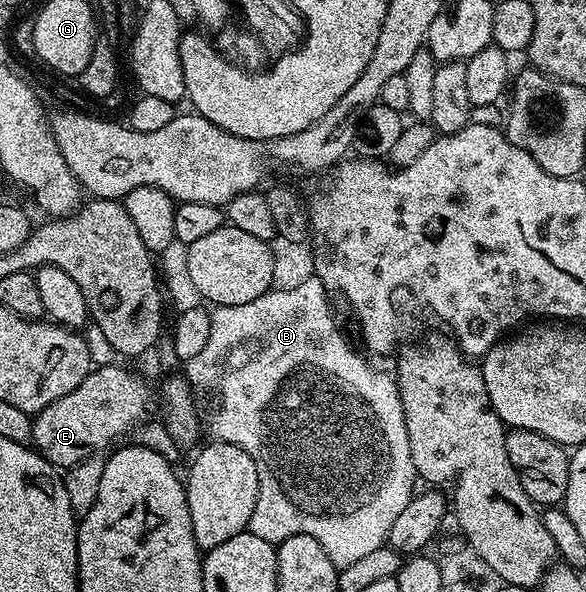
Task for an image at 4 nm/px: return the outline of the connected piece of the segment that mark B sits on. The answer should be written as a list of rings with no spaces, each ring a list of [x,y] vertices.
[[[317,278],[302,282],[290,290],[271,290],[252,302],[244,302],[241,308],[236,306],[217,306],[210,312],[210,329],[208,343],[196,358],[185,361],[184,373],[194,390],[211,388],[218,395],[218,405],[210,416],[210,432],[214,440],[234,443],[241,450],[246,450],[252,456],[259,474],[259,497],[252,511],[248,530],[256,534],[256,538],[264,538],[269,544],[279,545],[283,540],[296,534],[308,534],[320,542],[324,554],[328,554],[335,568],[341,570],[352,566],[359,558],[364,558],[371,550],[383,547],[389,541],[392,522],[404,511],[404,506],[416,495],[414,480],[416,473],[412,466],[412,456],[408,450],[408,434],[404,426],[404,410],[400,402],[398,386],[393,375],[377,372],[365,355],[357,356],[350,349],[348,341],[342,337],[334,316],[330,313],[326,287]]]

